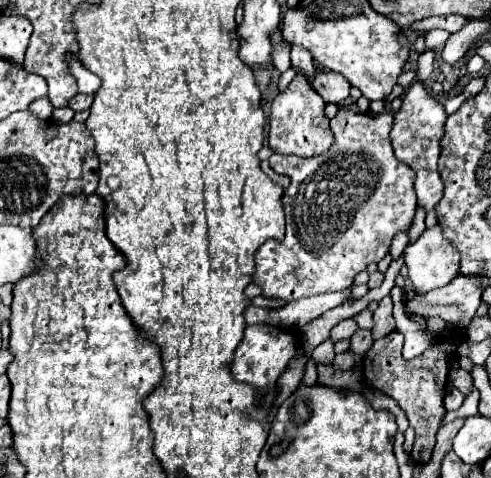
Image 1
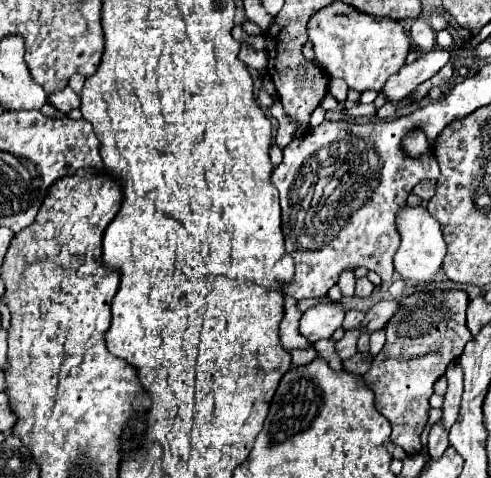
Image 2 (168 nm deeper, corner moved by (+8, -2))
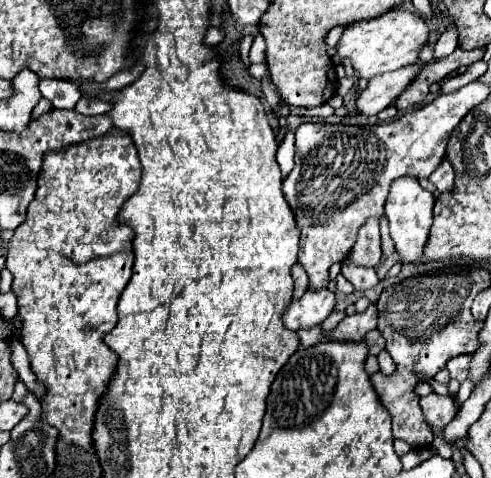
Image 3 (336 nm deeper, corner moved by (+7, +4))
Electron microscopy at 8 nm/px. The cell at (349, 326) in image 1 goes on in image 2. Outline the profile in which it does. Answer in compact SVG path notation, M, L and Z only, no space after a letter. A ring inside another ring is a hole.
M318 304L310 310L306 310L300 318L300 334L304 334L310 342L318 342L322 338L330 338L344 320L344 312L330 306L330 304Z

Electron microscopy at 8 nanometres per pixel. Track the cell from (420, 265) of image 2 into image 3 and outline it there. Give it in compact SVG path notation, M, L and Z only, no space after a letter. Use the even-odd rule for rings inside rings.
M401 176L393 180L387 202L385 202L385 214L389 218L389 230L395 242L395 250L403 262L413 262L423 254L423 248L429 238L429 228L433 222L433 204L435 204L433 194L421 188L417 178Z

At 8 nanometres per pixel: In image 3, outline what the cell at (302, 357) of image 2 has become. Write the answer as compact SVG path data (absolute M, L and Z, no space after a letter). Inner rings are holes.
M311 328L311 330L301 330L301 332L297 332L297 334L299 334L299 338L301 338L301 344L303 344L305 348L309 348L309 346L313 346L313 344L319 344L319 342L323 342L321 330L317 330L317 328Z

